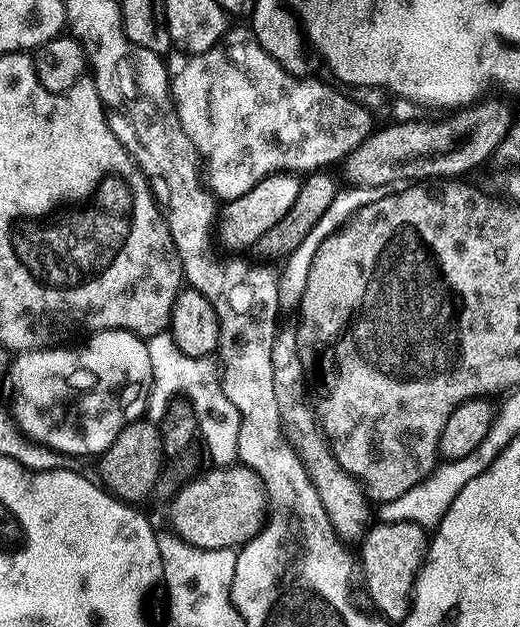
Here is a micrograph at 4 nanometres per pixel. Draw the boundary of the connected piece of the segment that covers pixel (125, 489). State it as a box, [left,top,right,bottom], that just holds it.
[97,419,164,503]

